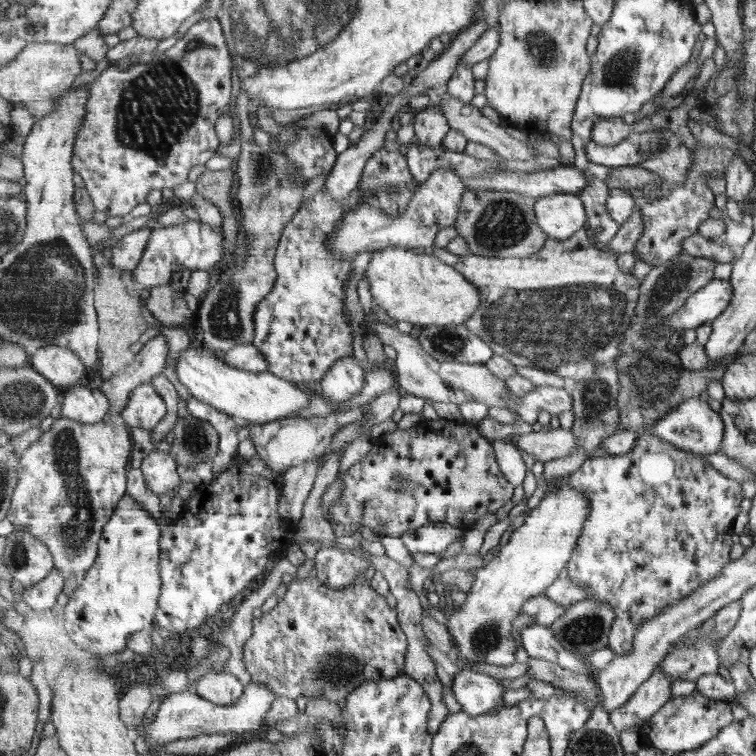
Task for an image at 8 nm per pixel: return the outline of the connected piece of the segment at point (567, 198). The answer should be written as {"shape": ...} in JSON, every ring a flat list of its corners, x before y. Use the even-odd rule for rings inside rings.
{"shape":[[559,194,539,198,535,212,543,232,557,240,567,240,588,226,586,207,579,195]]}

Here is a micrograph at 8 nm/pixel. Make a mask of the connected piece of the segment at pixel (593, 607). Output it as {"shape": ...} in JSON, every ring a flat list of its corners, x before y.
{"shape":[[588,599,567,608,565,617,549,626,567,651,585,656,609,647,609,634,618,618,612,606]]}

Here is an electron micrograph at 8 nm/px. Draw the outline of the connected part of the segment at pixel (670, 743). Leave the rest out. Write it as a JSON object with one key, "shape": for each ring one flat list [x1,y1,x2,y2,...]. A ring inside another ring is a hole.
{"shape":[[702,693,674,697,643,724,640,732,651,746,672,755,697,750,706,745,732,721,729,702,709,698]]}

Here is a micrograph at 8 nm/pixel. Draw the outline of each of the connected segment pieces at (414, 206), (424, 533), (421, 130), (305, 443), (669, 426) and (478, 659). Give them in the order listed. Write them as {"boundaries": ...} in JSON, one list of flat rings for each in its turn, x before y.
{"boundaries":[[[437,169,427,182,414,195,409,209,399,218,393,218,374,205,352,205,351,210,345,211,343,220,329,236,327,245,329,253,339,253,343,257,355,260,363,251,379,251,387,247,401,247,405,249,425,248,430,250,435,244,437,233,447,227,455,226,459,217,463,196,469,191,461,175,449,169]],[[429,524,413,531,403,534,404,546,415,555,441,554,465,536,465,530,440,524]],[[439,110,416,111,413,124,417,141,425,145,443,144,451,130,448,119]],[[353,408,345,412,333,412,327,417,289,417,263,425,252,425,246,429,244,435,250,437,256,452,267,462,267,466,271,466,275,472,284,474,293,466,320,457,333,443,335,434,341,432,345,425,361,419,363,415,364,411,361,408]],[[699,398,690,399,680,404,671,414,663,416,653,426,645,428,644,432,651,432,680,449,683,448,698,455,717,454,723,444,723,417,719,411,715,412,709,406,709,402]],[[565,478,557,486,551,486,551,489,545,491,537,508,527,509,522,514,508,543,499,548,500,552,496,558,478,570,464,606,447,618,446,626,457,647,457,657,461,660,471,662,474,667,475,664,481,664,481,662,501,668,515,664,515,660,517,660,515,654,519,650,519,644,517,644,517,638,515,638,515,632,511,626,524,612,526,603,529,603,533,597,546,595,547,590,550,590,550,587,559,580,561,570,567,568,571,561,579,536,587,521,587,515,591,513,591,508,589,508,591,502,589,502,587,494,581,492,577,486,571,486,569,479,571,478]]]}

